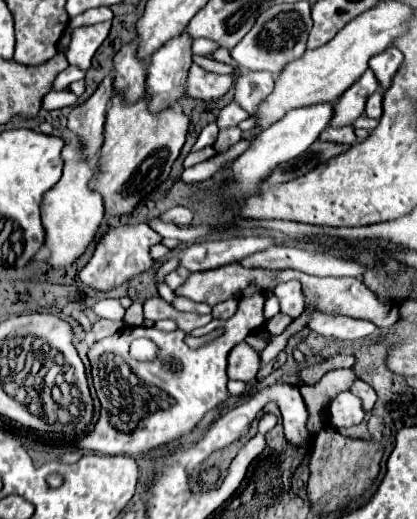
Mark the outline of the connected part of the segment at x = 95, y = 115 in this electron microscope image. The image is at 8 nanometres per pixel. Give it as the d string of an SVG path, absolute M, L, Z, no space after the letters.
M104 77L94 95L82 105L74 107L68 115L68 129L82 139L90 159L104 143L106 109L110 105L112 95L114 95L114 77Z

